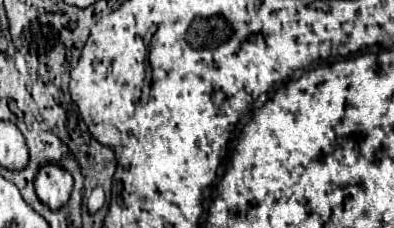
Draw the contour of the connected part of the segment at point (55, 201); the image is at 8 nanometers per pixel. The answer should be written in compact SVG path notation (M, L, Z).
M47 163L39 167L35 175L35 191L37 197L49 205L51 209L59 209L69 201L73 189L73 177L65 169L55 163Z

